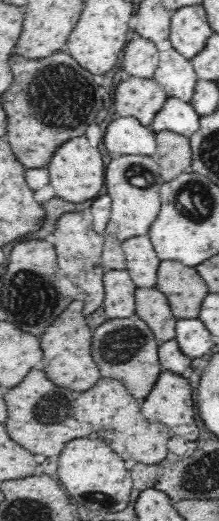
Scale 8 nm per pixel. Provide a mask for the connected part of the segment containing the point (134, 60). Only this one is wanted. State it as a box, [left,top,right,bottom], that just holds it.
[122,35,160,78]

